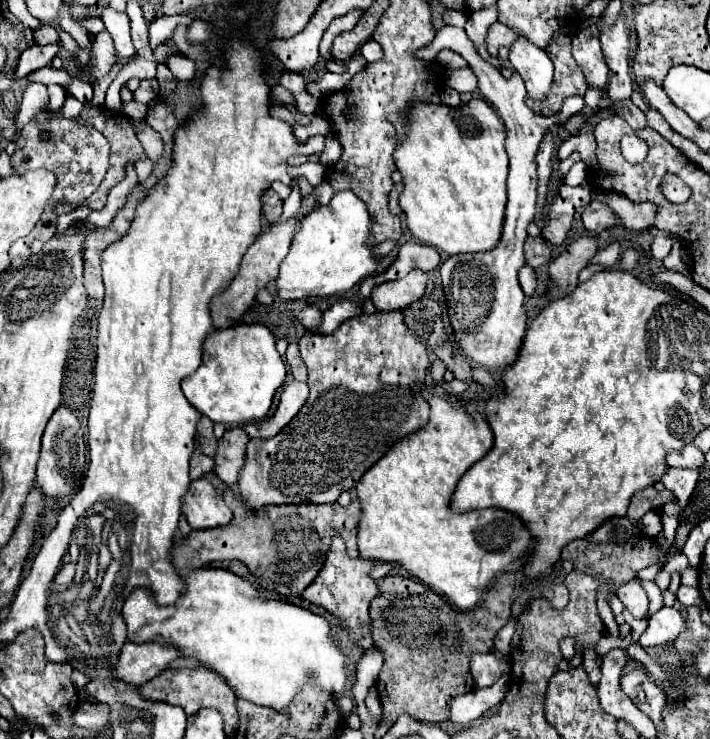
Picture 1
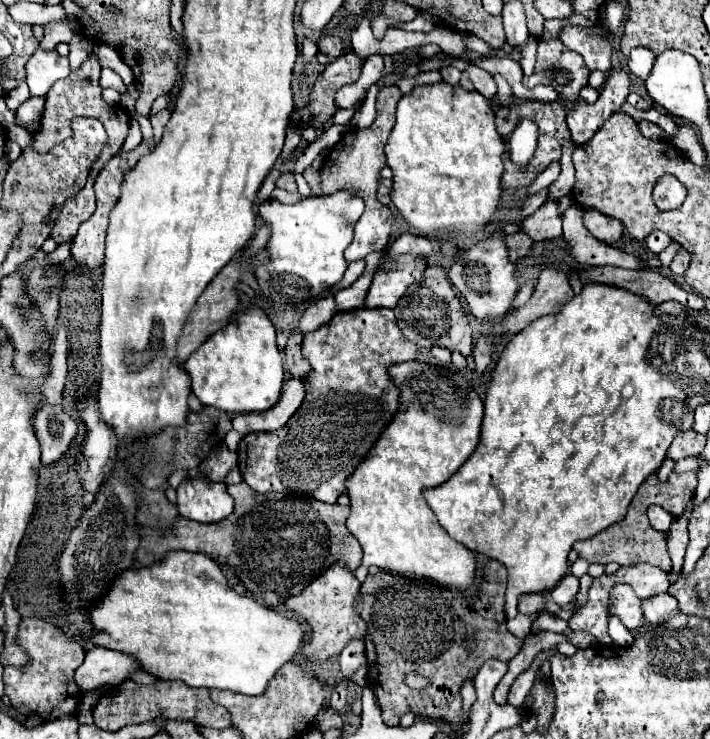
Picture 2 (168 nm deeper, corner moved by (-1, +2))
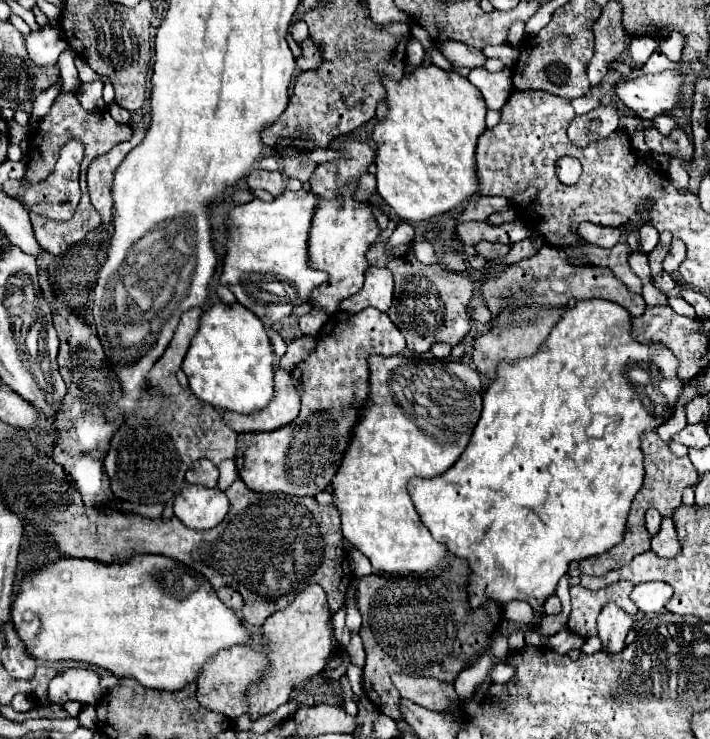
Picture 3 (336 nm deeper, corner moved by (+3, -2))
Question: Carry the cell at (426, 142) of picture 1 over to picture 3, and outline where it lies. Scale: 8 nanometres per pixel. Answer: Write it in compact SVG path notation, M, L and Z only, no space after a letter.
M419 64L413 72L403 74L401 80L381 76L385 88L387 114L375 124L371 138L375 142L377 192L379 196L409 224L429 220L437 214L449 212L477 194L475 148L479 136L485 132L487 106L481 92L457 70L441 70L435 64Z

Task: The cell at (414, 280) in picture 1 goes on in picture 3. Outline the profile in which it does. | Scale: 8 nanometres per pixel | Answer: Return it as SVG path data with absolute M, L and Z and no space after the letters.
M369 266L365 272L365 286L351 298L341 300L341 310L361 312L369 306L387 312L393 302L393 274L387 268Z

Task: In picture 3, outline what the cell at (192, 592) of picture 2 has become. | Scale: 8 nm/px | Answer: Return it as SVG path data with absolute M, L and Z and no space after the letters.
M143 554L143 556L133 556L127 562L121 564L103 564L97 560L85 560L85 558L59 558L53 564L47 564L45 568L37 570L37 572L29 572L25 574L25 578L21 580L21 588L19 588L19 596L15 596L13 608L11 608L11 624L19 636L19 640L25 646L25 652L31 658L39 658L45 662L59 662L59 660L75 660L75 662L85 662L85 664L93 664L99 668L109 670L109 666L113 666L115 676L125 678L135 678L139 680L145 688L159 688L159 690L179 690L185 686L185 682L197 680L197 676L203 670L203 664L215 656L219 652L219 648L231 648L233 644L247 644L249 642L249 630L247 626L243 626L241 618L227 608L215 594L215 590L209 586L209 582L205 580L205 576L201 576L199 572L195 572L193 568L171 560L167 556L159 556L159 554Z

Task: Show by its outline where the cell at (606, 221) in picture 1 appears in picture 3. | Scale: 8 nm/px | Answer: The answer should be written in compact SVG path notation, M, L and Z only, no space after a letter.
M583 222L579 226L579 236L589 244L595 244L595 246L601 246L601 248L613 248L619 242L621 232L619 232L619 228L595 226L591 222Z

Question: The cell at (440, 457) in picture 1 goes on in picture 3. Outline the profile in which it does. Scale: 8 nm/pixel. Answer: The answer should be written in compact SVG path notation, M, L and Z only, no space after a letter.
M413 354L413 356L371 356L369 362L369 396L365 400L365 404L361 404L361 420L357 422L357 430L353 430L353 440L349 444L349 452L345 452L345 460L341 462L341 468L337 470L337 476L333 476L331 480L331 488L333 488L333 506L337 508L339 516L341 516L341 528L343 528L343 536L359 550L363 552L371 566L377 572L427 572L431 566L435 566L445 554L447 548L445 544L439 544L429 530L419 522L419 516L413 508L413 502L407 494L407 482L413 476L423 476L423 478L433 478L443 474L445 470L449 470L457 458L463 454L463 450L467 448L467 442L471 438L471 432L481 416L481 378L477 374L477 370L473 370L467 364L459 364L459 362L449 362L449 360L437 360L431 356L421 356L421 354Z

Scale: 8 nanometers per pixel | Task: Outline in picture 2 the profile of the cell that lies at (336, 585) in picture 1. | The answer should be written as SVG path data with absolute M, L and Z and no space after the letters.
M341 560L327 568L317 580L313 580L301 594L291 596L285 600L285 606L293 612L297 612L301 618L309 622L313 628L311 644L303 648L303 654L309 660L325 660L333 654L339 654L351 640L365 640L367 628L365 622L361 622L361 616L355 612L355 604L359 604L361 598L361 582L355 578L355 572L351 572Z

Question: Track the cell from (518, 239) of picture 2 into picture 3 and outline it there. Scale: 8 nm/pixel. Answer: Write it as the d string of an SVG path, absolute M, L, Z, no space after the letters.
M481 242L481 244L475 244L475 250L479 256L483 258L499 258L499 256L505 256L509 252L511 246L507 244L493 244L493 242Z

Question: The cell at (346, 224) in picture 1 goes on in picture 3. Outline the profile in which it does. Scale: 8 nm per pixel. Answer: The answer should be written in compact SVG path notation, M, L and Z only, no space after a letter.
M285 190L273 202L251 200L227 212L227 242L219 282L267 328L289 316L295 306L309 298L313 288L327 280L327 272L313 270L307 264L307 238L315 202L317 196L311 192Z

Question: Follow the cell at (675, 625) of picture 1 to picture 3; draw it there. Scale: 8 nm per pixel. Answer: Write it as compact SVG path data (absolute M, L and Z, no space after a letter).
M643 582L637 584L631 592L631 600L645 614L659 614L665 608L665 602L671 598L673 588L667 582Z

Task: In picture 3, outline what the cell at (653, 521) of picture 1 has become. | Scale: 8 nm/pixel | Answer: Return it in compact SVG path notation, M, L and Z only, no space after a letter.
M649 508L649 512L645 514L645 518L647 518L647 530L649 530L649 534L655 536L659 532L659 526L661 526L661 520L663 520L661 514L655 508Z

